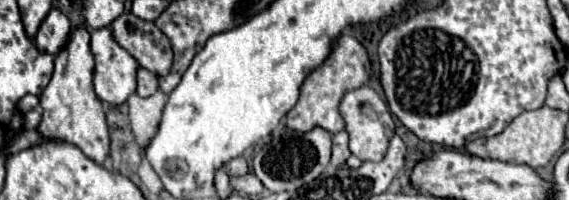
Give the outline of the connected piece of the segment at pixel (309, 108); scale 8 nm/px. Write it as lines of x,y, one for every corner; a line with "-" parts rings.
340,36
332,48
332,54
326,58
326,62
304,80
300,98
286,116
288,118
286,126
298,132
308,132
314,126
322,126
332,134
344,130
344,118
340,116
338,104
346,92
364,86
368,78
370,78
370,58
366,48
352,36

